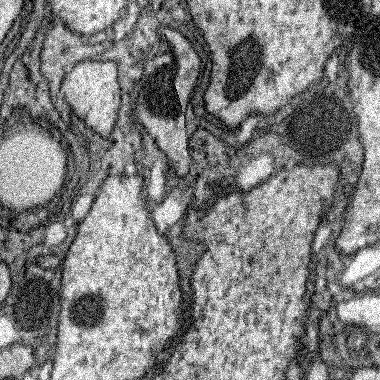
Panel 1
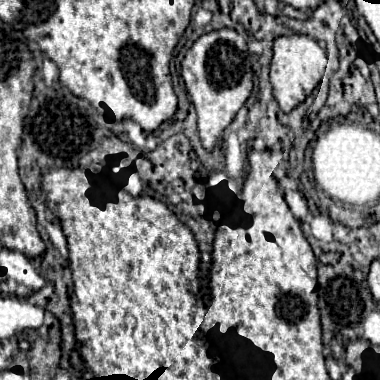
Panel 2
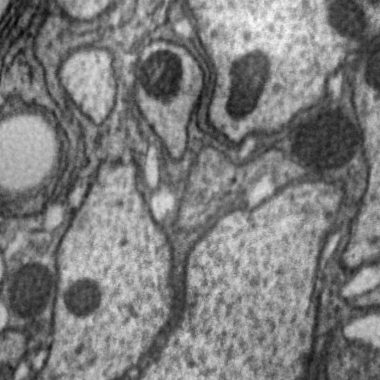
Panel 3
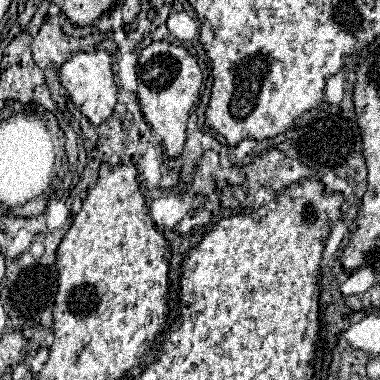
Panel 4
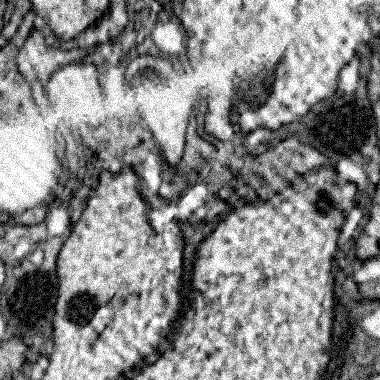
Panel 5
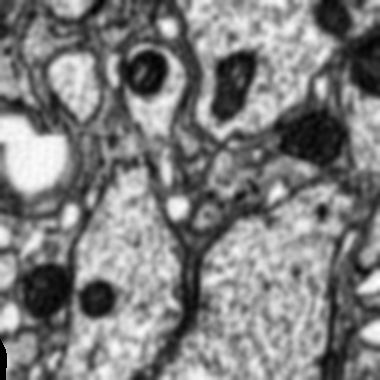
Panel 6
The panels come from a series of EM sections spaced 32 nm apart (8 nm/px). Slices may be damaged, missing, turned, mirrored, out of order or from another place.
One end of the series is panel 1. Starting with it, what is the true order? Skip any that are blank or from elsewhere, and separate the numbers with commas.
1, 2, 3, 6, 4, 5

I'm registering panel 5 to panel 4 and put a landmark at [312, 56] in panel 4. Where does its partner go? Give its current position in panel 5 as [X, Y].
[325, 42]

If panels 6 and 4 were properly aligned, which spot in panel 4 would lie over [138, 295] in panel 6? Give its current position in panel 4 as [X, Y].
[124, 295]

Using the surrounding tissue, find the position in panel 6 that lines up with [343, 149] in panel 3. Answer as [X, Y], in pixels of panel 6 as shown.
[329, 149]

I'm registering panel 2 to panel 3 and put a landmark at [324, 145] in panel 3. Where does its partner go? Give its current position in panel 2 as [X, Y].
[61, 134]

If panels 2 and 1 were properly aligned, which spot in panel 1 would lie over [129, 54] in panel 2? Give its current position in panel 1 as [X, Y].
[251, 50]

